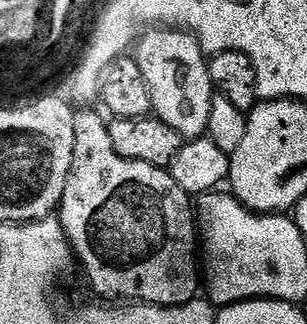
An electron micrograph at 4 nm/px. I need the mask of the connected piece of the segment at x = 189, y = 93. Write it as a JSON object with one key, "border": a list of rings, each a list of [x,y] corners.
{"border":[[[151,29],[146,34],[136,42],[133,58],[141,69],[141,77],[145,77],[145,85],[149,85],[154,118],[165,121],[165,125],[170,125],[172,129],[177,129],[177,133],[181,133],[184,140],[204,138],[207,134],[209,109],[213,98],[213,88],[207,68],[208,56],[199,48],[195,36],[182,29]]]}

